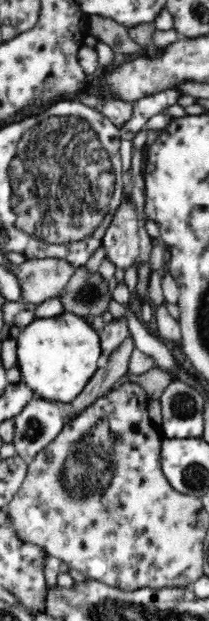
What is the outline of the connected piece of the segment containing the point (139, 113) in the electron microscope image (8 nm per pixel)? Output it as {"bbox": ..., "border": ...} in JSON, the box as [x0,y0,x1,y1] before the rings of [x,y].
{"bbox":[121,88,189,132],"border":[[[176,88],[172,90],[165,90],[163,93],[153,94],[152,96],[141,98],[140,101],[133,102],[132,118],[121,128],[121,131],[126,132],[126,130],[128,130],[128,132],[140,132],[144,129],[144,125],[148,122],[149,118],[156,116],[156,114],[160,114],[164,108],[172,106],[183,95],[189,94],[185,94],[185,92]]]}

